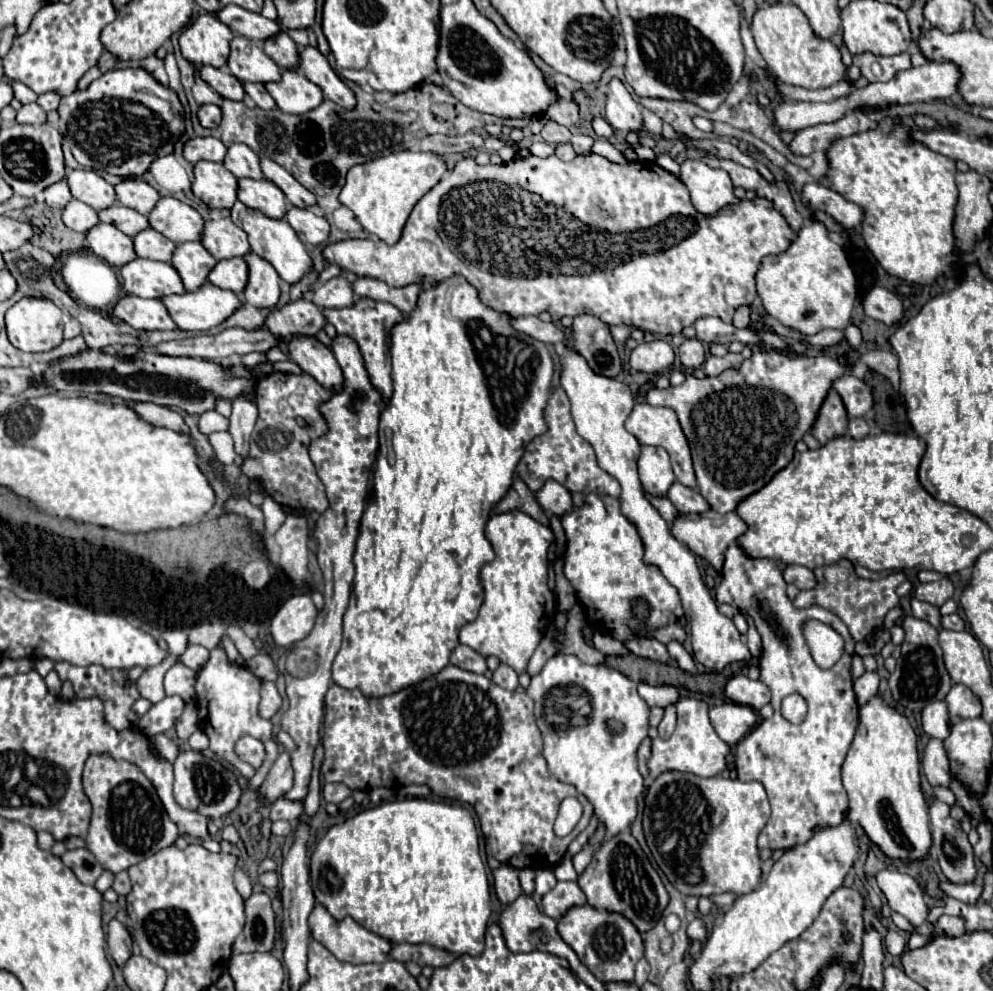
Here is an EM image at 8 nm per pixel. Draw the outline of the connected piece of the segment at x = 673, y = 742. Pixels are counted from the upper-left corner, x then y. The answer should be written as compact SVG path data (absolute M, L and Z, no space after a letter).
M683 696L675 702L677 708L677 728L669 740L653 740L651 758L647 760L647 768L651 778L657 778L659 774L667 770L677 772L691 772L695 776L715 776L721 770L727 768L725 756L729 752L729 746L717 736L709 722L709 704L697 698Z

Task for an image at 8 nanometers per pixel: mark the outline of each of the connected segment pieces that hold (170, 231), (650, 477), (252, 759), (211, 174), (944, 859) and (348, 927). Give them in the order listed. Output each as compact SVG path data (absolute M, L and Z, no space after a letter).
M171 196L159 198L159 202L149 212L147 218L153 230L157 230L175 244L195 242L201 238L203 230L201 214L177 198Z
M641 446L639 456L639 478L647 492L663 496L669 486L675 482L675 474L671 470L671 462L665 448L659 446Z
M241 736L241 738L237 740L237 744L235 744L235 754L237 754L243 762L251 764L255 770L257 770L257 768L263 764L263 760L265 760L263 742L261 742L261 740L255 740L253 736Z
M197 162L193 168L193 194L209 208L231 208L237 200L237 178L219 162Z
M935 800L929 808L929 818L933 834L931 854L937 856L943 876L951 884L975 882L977 866L973 846L969 844L959 822L949 816L949 806Z
M317 904L309 916L309 928L311 936L321 942L337 960L349 962L349 964L369 964L369 962L385 962L389 960L387 952L391 952L391 942L365 930L359 926L355 920L345 918L345 920L335 920L321 904Z

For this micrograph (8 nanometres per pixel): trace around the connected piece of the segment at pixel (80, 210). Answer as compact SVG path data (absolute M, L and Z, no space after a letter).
M71 198L67 208L63 208L61 220L63 220L63 224L67 228L71 228L75 232L87 232L99 222L97 212L91 206L87 206L87 204L83 204L83 202L75 200L75 198Z

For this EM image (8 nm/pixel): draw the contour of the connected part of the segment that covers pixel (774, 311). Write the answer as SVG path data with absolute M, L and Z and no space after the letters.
M811 222L797 232L791 246L777 254L765 256L757 272L757 294L771 318L803 334L817 334L825 328L845 330L857 298L857 278L845 250L829 238L821 222Z

